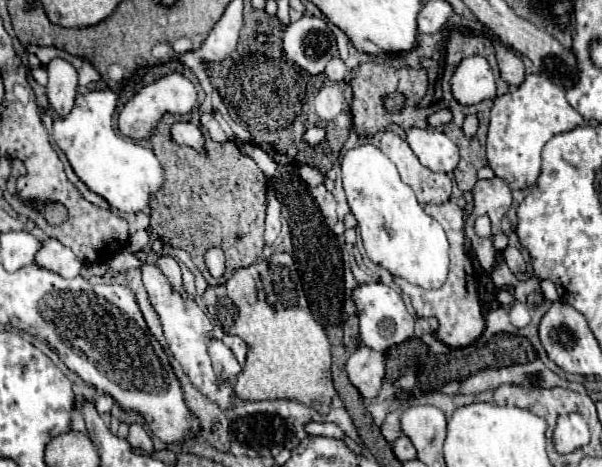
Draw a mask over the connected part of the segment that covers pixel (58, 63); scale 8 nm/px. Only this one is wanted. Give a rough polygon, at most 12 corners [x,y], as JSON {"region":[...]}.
{"region":[[68,60],[46,66],[48,102],[58,116],[74,106],[78,72]]}

